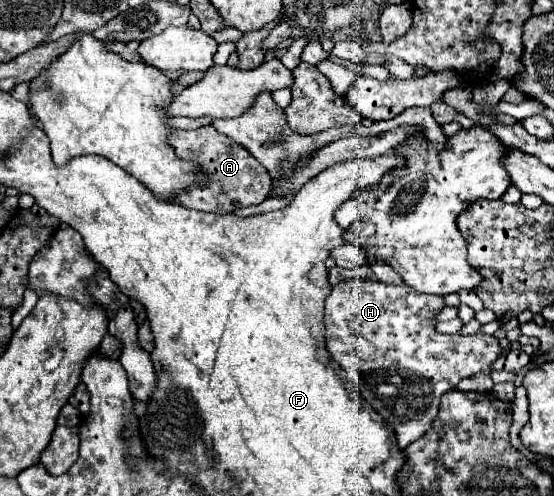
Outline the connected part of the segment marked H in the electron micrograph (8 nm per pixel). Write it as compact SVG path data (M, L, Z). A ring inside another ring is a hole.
M345 280L331 288L325 300L325 344L331 358L347 372L351 388L359 390L365 402L377 410L387 424L395 428L397 446L403 450L421 438L433 424L441 396L455 388L459 380L477 372L487 372L489 364L501 354L501 346L489 334L477 332L473 336L439 334L427 320L443 308L441 296L427 296L413 288L383 284L379 280Z

